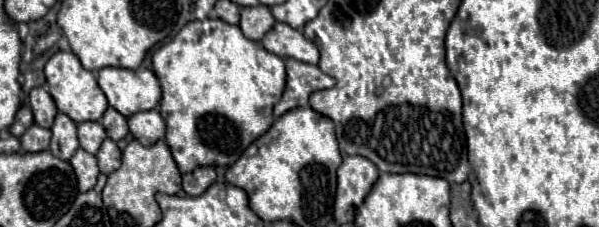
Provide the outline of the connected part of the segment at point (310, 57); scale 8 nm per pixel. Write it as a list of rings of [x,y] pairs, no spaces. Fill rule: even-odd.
[[[275,22],[275,26],[262,39],[262,44],[266,50],[282,58],[295,58],[307,64],[319,62],[317,46],[307,40],[301,30],[295,30],[283,22]]]

